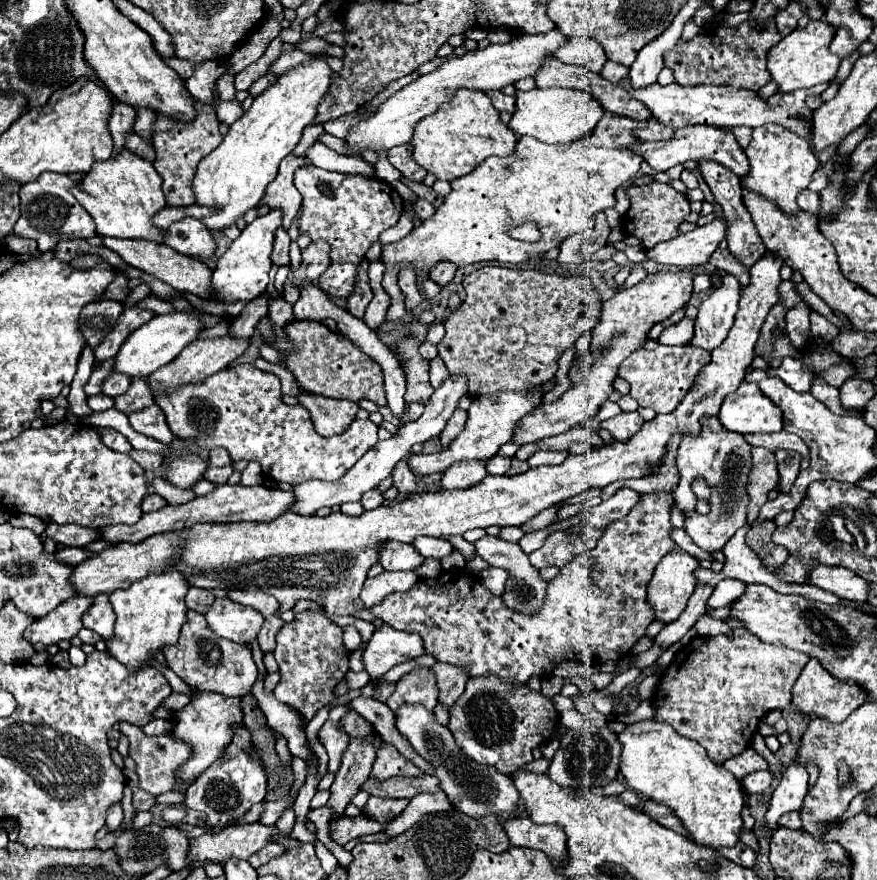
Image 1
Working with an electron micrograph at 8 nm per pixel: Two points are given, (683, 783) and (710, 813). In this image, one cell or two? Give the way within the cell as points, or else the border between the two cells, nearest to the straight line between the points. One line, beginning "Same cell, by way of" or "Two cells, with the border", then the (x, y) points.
Same cell, by way of (699, 797)

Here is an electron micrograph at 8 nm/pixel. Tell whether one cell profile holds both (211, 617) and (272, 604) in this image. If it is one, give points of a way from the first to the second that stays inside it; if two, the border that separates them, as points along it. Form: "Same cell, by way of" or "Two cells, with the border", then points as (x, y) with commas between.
Two cells, with the border (229, 598), (232, 601), (235, 601), (236, 603), (251, 607), (253, 610), (258, 611), (259, 614), (262, 614), (265, 618)

